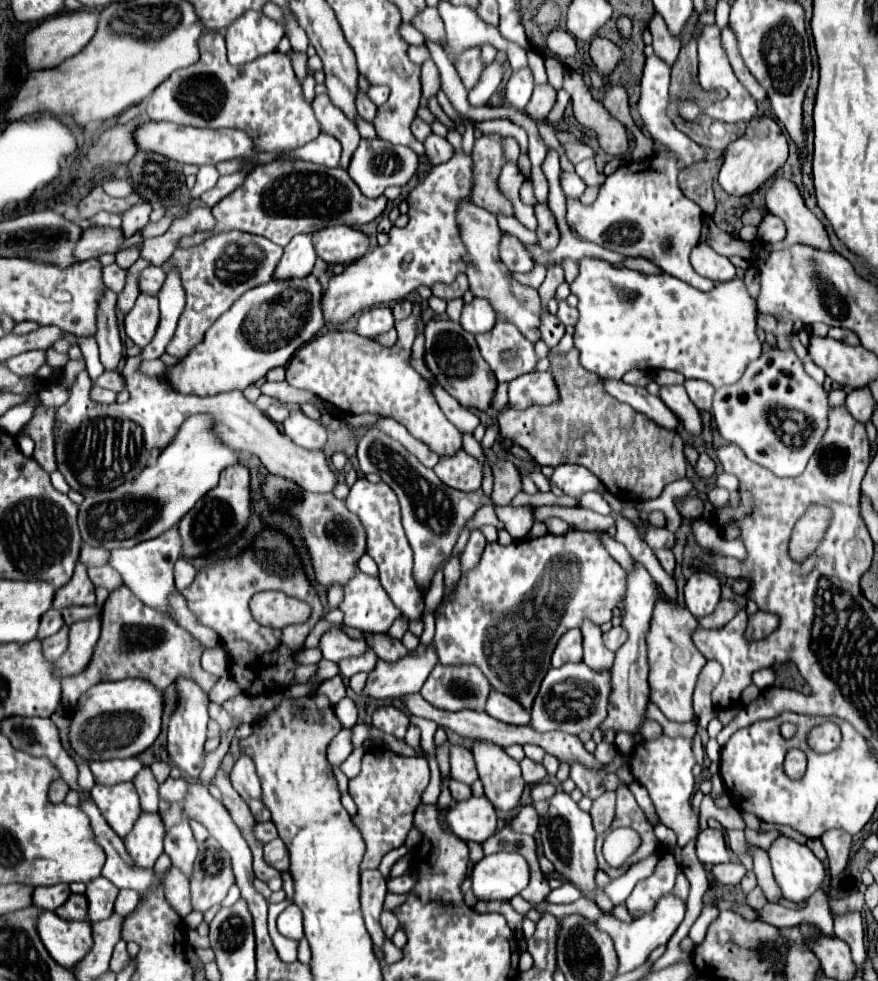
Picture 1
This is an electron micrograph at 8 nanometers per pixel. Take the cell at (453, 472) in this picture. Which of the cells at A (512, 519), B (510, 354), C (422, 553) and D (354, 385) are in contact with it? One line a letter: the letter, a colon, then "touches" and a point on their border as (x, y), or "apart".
A: apart
B: apart
C: touches (450, 486)
D: touches (451, 455)

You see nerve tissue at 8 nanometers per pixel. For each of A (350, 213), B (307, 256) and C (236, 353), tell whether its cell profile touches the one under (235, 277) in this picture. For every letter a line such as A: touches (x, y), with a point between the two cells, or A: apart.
A: touches (237, 231)
B: touches (277, 264)
C: touches (220, 316)

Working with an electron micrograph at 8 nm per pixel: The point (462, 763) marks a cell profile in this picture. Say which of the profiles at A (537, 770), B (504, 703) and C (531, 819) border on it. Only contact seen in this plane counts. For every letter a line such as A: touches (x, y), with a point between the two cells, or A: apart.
A: apart
B: apart
C: apart

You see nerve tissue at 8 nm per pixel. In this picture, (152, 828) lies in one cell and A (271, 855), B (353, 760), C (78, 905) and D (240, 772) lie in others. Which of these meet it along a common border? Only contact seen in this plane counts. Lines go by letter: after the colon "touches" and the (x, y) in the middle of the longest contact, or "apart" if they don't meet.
A: apart
B: apart
C: apart
D: apart

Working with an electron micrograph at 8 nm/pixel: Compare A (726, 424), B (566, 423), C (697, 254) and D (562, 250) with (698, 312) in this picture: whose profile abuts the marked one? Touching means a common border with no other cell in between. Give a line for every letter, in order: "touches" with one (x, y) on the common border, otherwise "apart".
A: touches (743, 372)
B: touches (582, 365)
C: touches (727, 280)
D: touches (595, 257)

